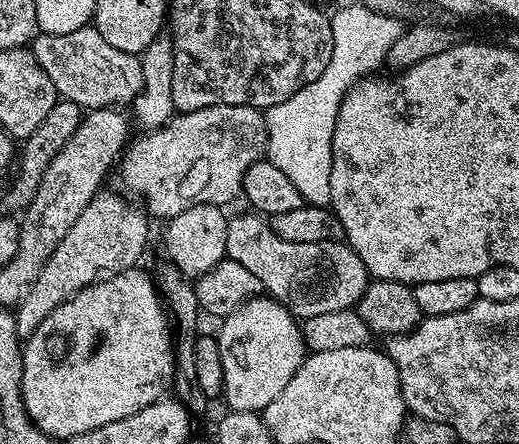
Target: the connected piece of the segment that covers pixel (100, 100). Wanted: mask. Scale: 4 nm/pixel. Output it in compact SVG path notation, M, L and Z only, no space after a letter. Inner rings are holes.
M92 25L76 29L76 33L55 35L35 34L32 50L40 69L48 73L48 81L67 103L75 103L83 109L116 107L133 104L142 84L142 61L124 49L115 49L100 37ZM126 103L126 104L122 104Z

